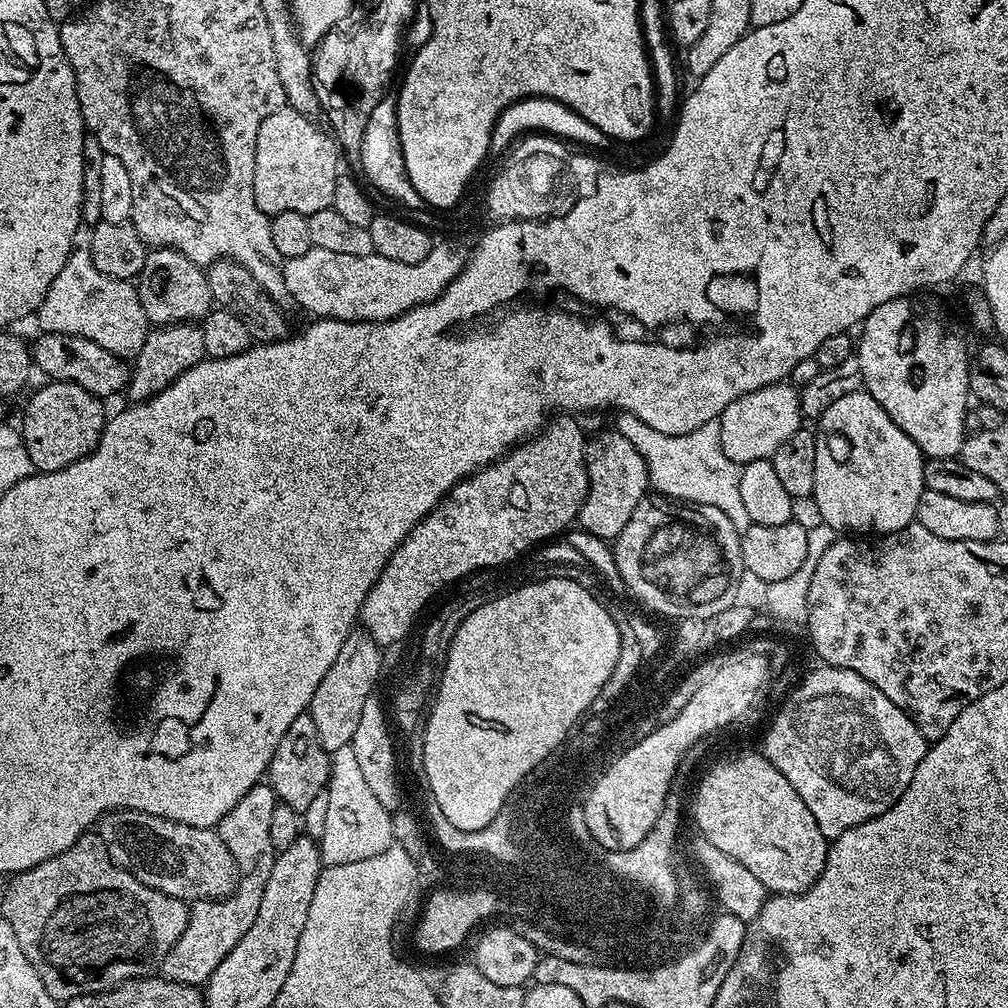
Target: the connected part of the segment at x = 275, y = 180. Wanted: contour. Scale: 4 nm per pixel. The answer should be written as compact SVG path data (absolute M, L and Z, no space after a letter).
M285 106L274 110L258 130L254 146L254 202L269 218L283 212L307 217L332 207L335 180L342 172L342 156L337 141L314 123L298 110Z

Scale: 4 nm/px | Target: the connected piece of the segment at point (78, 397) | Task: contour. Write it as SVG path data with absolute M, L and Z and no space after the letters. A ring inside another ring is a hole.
M44 382L29 398L24 408L24 421L18 424L33 469L36 472L62 470L89 456L104 433L104 404L101 397L90 394L90 390L82 390L82 386L74 386L74 382Z

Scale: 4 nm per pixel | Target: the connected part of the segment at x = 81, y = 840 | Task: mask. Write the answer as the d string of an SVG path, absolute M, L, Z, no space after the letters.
M98 834L79 836L76 844L62 850L62 854L58 854L30 870L15 873L8 880L8 889L2 897L2 904L4 904L3 919L8 920L10 926L14 926L14 934L18 938L18 946L22 946L22 954L26 954L26 958L30 958L30 966L34 966L34 970L38 970L38 978L42 978L42 986L46 986L50 998L61 1002L81 996L84 992L105 992L111 988L122 986L122 982L127 980L137 980L140 976L153 975L171 957L172 948L178 942L178 938L182 938L182 930L186 930L190 911L189 905L185 901L174 898L170 894L162 894L158 890L138 882L138 878L134 878L134 874L130 874L125 868L119 868L110 858L110 850L106 850L106 846Z

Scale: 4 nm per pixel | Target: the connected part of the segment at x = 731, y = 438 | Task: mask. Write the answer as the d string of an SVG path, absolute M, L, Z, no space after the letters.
M781 382L762 386L762 390L754 394L754 398L730 402L720 438L722 450L726 450L726 458L741 466L755 460L766 460L774 454L774 450L778 450L778 446L782 446L782 442L786 442L786 438L790 438L790 434L797 432L801 426L802 413L797 385Z

